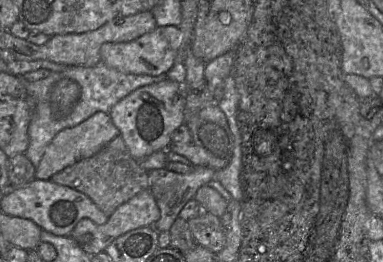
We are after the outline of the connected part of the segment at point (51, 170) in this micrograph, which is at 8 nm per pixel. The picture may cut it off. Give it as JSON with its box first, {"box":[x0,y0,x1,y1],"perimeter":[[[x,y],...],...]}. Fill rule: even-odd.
{"box":[35,112,119,180],"perimeter":[[[96,112],[77,126],[61,130],[47,146],[35,169],[35,179],[49,180],[52,175],[65,167],[96,154],[117,136],[119,136],[119,130],[109,114],[105,112]]]}

